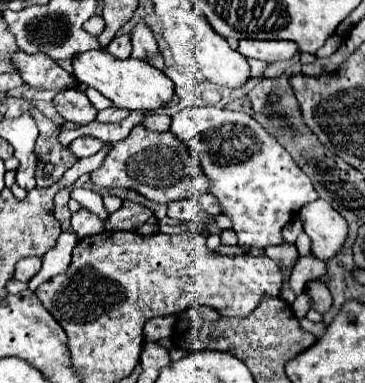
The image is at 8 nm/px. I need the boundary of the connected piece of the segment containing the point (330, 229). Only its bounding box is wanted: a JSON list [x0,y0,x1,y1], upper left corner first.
[300,199,348,263]

